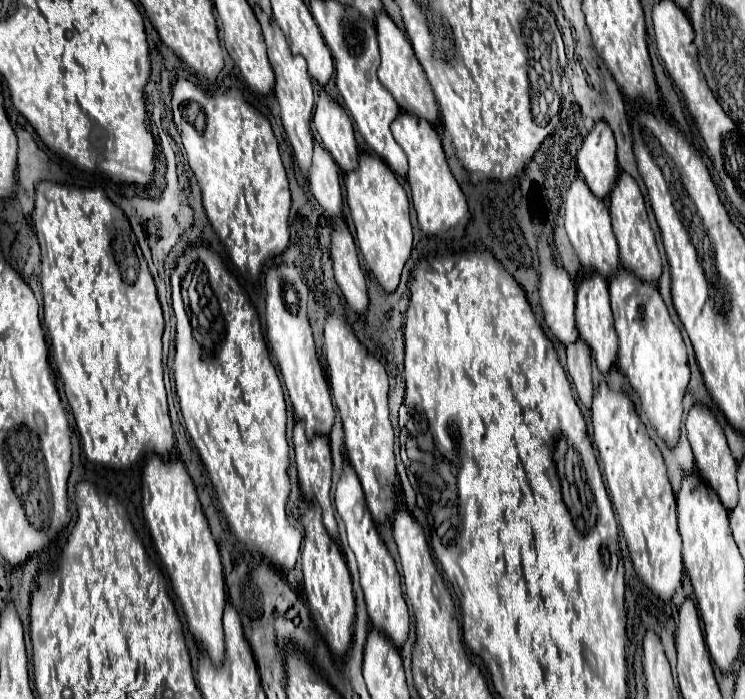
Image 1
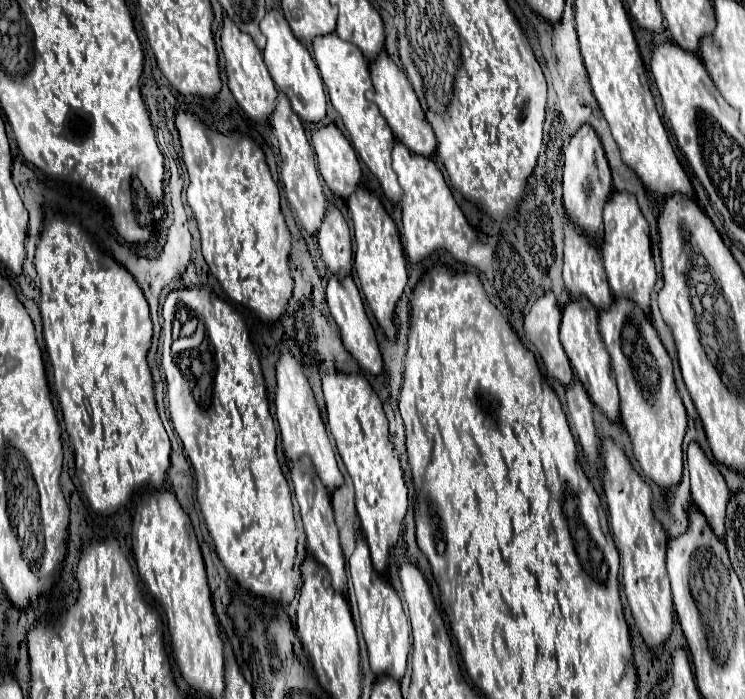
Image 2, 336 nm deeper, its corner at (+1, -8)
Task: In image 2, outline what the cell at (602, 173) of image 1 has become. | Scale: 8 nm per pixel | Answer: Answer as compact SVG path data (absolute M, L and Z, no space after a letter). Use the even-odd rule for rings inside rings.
M584 124L570 140L570 144L564 150L564 208L566 214L576 222L578 228L584 230L584 234L598 242L602 238L602 208L608 196L612 194L612 176L608 168L608 160L604 156L604 148L600 144L600 138L596 136L594 128L590 124Z

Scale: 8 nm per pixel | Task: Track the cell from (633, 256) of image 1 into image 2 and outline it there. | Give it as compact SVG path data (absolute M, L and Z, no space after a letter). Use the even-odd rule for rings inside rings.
M614 192L604 206L604 242L602 258L608 274L608 284L614 296L626 296L634 300L644 312L650 312L650 294L656 284L656 266L650 252L648 222L638 208L636 196L630 192Z

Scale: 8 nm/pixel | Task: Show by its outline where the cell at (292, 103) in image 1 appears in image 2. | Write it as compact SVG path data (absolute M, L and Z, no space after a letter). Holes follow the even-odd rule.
M284 92L278 94L278 104L276 110L272 112L272 128L274 134L280 142L280 156L282 156L282 166L280 166L280 178L284 182L284 192L286 198L290 202L290 208L296 212L298 220L302 222L302 226L306 228L306 232L316 234L322 218L324 218L324 192L322 192L322 184L320 184L320 172L316 168L316 160L314 160L314 150L304 134L304 126L302 120L292 112L292 104L288 104L288 96L284 96Z

